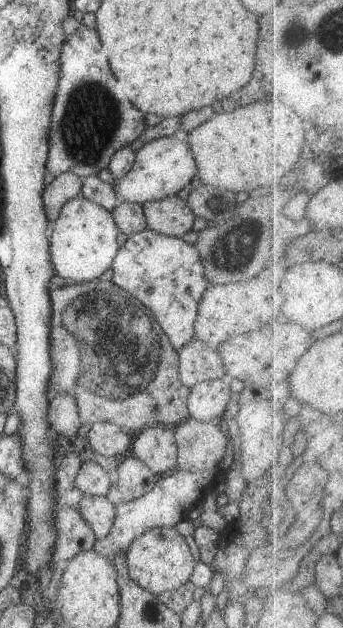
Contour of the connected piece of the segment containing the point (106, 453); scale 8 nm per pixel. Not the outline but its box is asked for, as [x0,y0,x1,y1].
[86,421,132,460]

